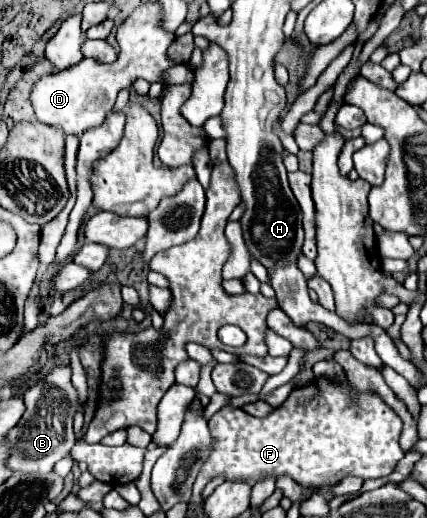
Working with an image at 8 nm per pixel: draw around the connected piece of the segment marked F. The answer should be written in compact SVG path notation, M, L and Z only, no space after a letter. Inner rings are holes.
M314 379L296 387L290 397L268 417L252 417L242 409L222 407L208 421L212 431L212 455L204 461L192 487L192 499L200 499L206 483L216 475L244 479L254 485L264 475L290 475L304 487L338 483L348 475L362 479L388 477L404 457L398 437L400 417L378 397L358 395L350 385ZM348 393L356 397L350 401Z

